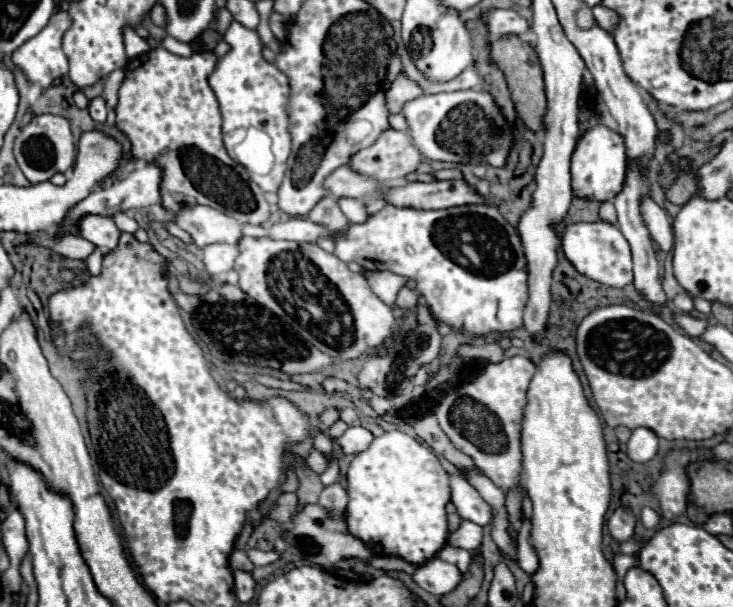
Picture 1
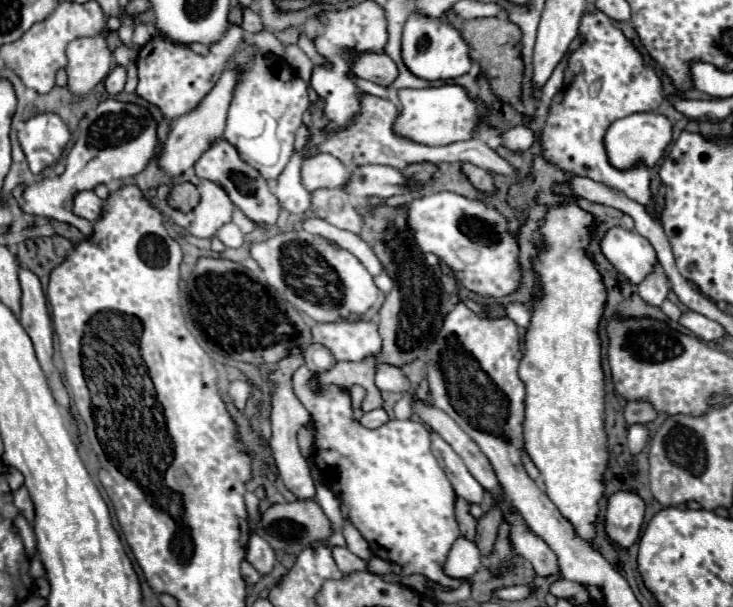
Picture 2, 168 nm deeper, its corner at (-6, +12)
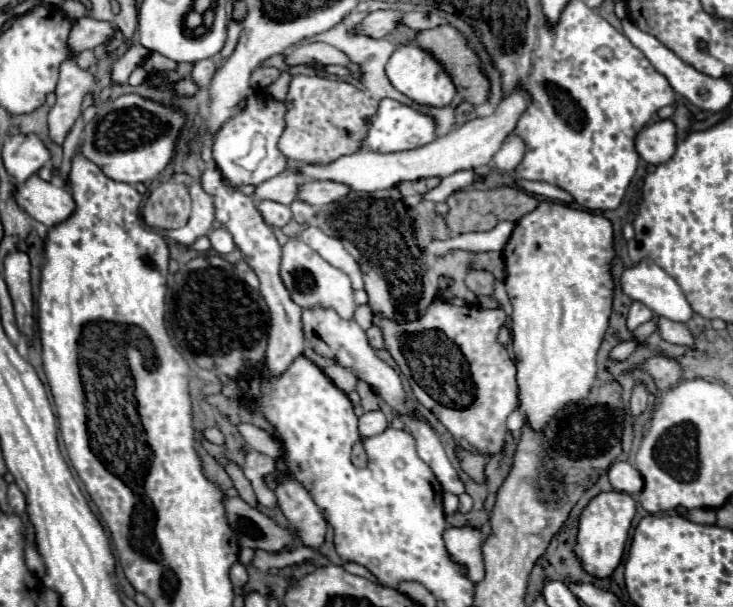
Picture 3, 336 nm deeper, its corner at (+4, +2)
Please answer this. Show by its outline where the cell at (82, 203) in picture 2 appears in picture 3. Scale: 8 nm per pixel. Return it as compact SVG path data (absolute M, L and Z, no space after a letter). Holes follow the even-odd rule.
M37 174L15 190L15 198L31 218L47 228L67 220L75 210L75 202L65 186L53 186Z

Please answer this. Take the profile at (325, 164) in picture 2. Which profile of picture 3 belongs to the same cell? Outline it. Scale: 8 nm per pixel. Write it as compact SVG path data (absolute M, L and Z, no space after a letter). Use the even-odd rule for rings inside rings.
M283 170L281 174L269 178L269 182L261 182L255 186L251 198L259 200L273 200L281 204L291 204L297 198L297 186L303 182L301 176L295 176L291 170Z

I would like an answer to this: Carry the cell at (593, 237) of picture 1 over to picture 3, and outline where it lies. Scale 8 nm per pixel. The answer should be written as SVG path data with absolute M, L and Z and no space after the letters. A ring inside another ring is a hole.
M641 260L637 266L627 268L621 276L621 286L627 296L631 296L633 300L651 308L655 316L665 316L673 322L683 322L683 324L687 324L693 318L693 310L691 310L685 294L681 292L679 284L665 270L661 270L657 264L653 264L651 260Z

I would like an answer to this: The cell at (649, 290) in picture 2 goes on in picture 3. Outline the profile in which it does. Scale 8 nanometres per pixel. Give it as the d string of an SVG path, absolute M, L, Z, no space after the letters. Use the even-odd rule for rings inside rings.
M633 302L633 306L629 308L629 314L627 314L627 328L633 332L637 326L649 322L653 318L653 312L643 306L641 302Z

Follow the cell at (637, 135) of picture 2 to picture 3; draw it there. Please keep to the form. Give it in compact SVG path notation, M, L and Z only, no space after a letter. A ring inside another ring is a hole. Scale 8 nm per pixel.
M657 120L637 134L635 148L645 162L661 164L673 156L675 140L675 124L671 120Z

